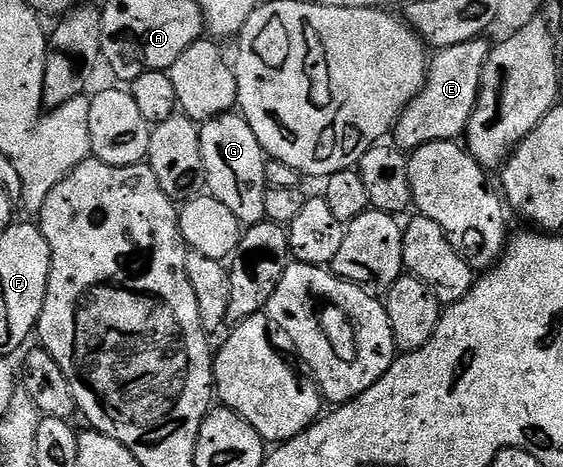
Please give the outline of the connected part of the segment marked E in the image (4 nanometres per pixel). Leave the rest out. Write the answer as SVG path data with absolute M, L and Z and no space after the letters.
M486 39L456 43L456 47L439 49L429 58L426 82L400 114L392 130L392 141L403 151L419 149L424 143L458 141L465 134L468 119L476 107L480 75L488 59L491 42Z

